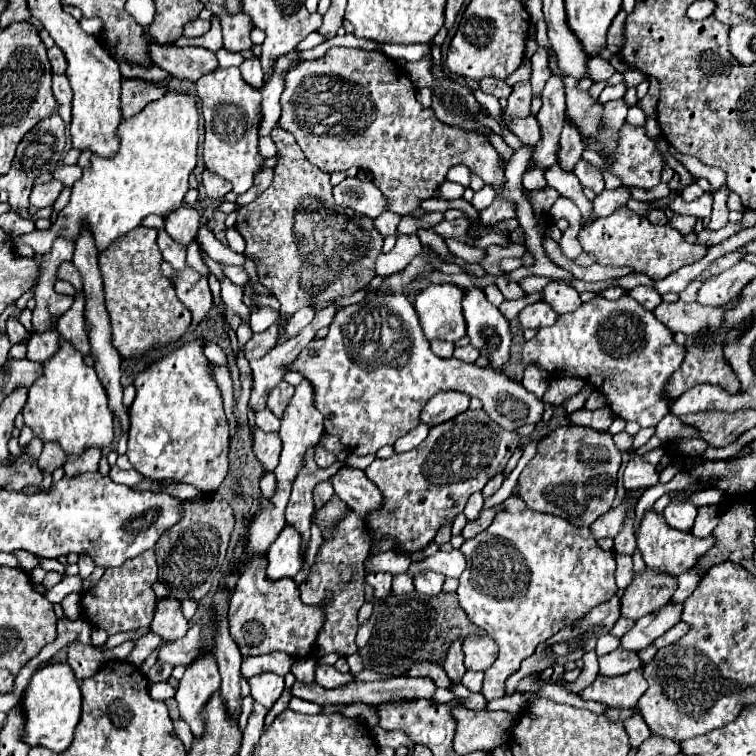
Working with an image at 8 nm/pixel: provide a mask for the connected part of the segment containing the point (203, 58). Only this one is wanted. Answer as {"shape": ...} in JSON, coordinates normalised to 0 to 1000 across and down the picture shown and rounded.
{"shape":[[[197,61],[200,79],[205,87],[221,93],[231,103],[247,103],[253,108],[261,108],[269,98],[276,98],[290,87],[287,74],[266,61]]]}

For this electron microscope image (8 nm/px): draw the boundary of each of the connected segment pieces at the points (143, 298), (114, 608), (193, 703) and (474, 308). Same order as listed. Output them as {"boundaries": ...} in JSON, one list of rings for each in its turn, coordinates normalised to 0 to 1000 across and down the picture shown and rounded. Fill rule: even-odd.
{"boundaries":[[[[181,299],[131,339],[139,376],[139,402],[147,421],[149,452],[163,474],[181,474],[194,460],[234,450],[253,429],[253,413],[237,399],[224,368],[213,362],[208,304]]],[[[192,728],[189,733],[163,743],[163,749],[139,754],[136,765],[123,778],[107,786],[107,815],[112,823],[139,833],[142,839],[155,839],[155,836],[168,836],[184,828],[197,828],[208,802],[208,788],[202,783],[205,770],[208,770],[205,728]]],[[[276,857],[263,860],[263,870],[253,876],[237,899],[237,910],[231,926],[239,939],[239,950],[253,960],[253,968],[263,974],[269,968],[269,952],[263,950],[263,939],[276,926],[276,921],[290,910],[292,894],[287,876]]],[[[634,381],[618,384],[615,397],[612,397],[612,418],[615,418],[615,426],[618,426],[618,444],[623,447],[623,458],[628,458],[636,471],[647,474],[649,487],[660,489],[663,484],[668,484],[673,479],[676,452],[679,452],[673,426],[668,423],[668,418],[655,405],[649,405],[642,397],[639,384],[634,384]]]]}

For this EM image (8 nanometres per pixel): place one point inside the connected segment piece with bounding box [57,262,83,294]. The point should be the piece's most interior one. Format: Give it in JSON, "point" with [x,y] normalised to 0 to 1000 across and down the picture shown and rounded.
{"point":[87,358]}

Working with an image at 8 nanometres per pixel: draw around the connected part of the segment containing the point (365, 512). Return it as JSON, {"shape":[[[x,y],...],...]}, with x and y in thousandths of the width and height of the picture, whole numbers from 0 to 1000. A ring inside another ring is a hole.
{"shape":[[[451,619],[438,632],[438,638],[440,638],[443,653],[459,669],[464,669],[464,675],[470,680],[475,680],[475,685],[480,685],[480,688],[488,685],[501,672],[507,672],[507,653],[504,653],[504,648],[496,643],[496,638],[491,638],[485,632],[485,627],[480,622]]]}

